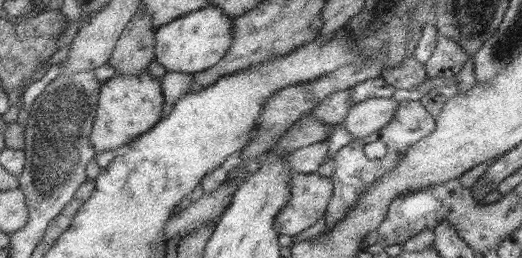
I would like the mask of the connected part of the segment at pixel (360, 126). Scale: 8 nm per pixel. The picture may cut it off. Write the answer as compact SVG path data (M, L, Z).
M392 97L367 98L348 108L341 126L350 133L352 141L360 140L388 124L396 108L397 102Z

